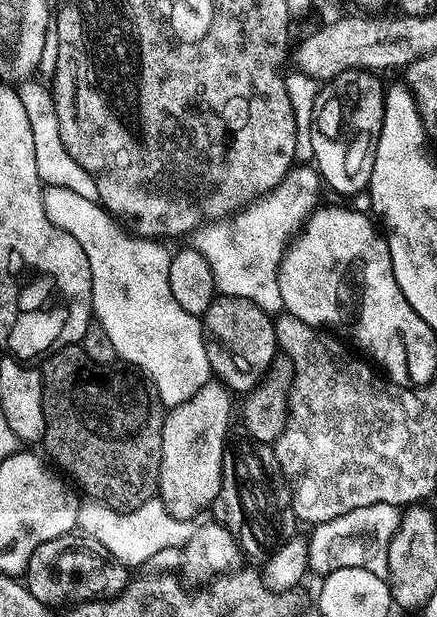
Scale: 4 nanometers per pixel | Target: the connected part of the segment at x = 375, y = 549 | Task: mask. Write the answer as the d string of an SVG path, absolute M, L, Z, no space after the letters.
M379 503L354 509L334 521L315 524L308 545L308 566L320 577L334 573L334 569L370 569L381 577L388 574L390 541L400 524L401 508Z

